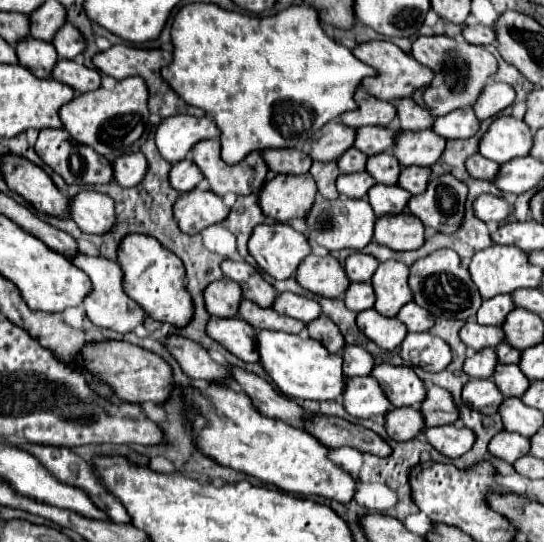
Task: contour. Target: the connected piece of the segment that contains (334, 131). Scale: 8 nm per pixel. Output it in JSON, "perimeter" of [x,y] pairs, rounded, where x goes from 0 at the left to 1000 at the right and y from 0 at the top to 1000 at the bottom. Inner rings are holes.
{"perimeter":[[[610,221],[559,266],[559,280],[570,284],[574,295],[614,299],[651,269],[651,247],[654,236],[629,229],[629,221]]]}

